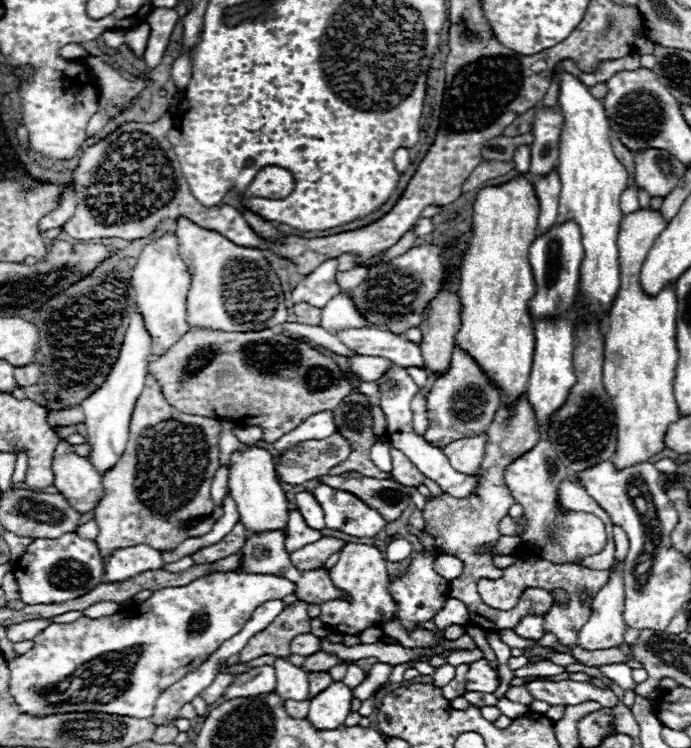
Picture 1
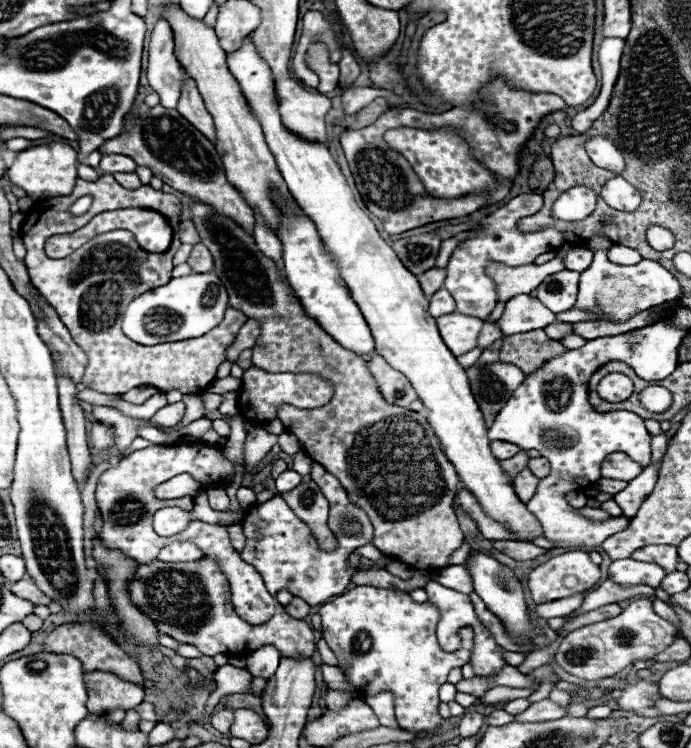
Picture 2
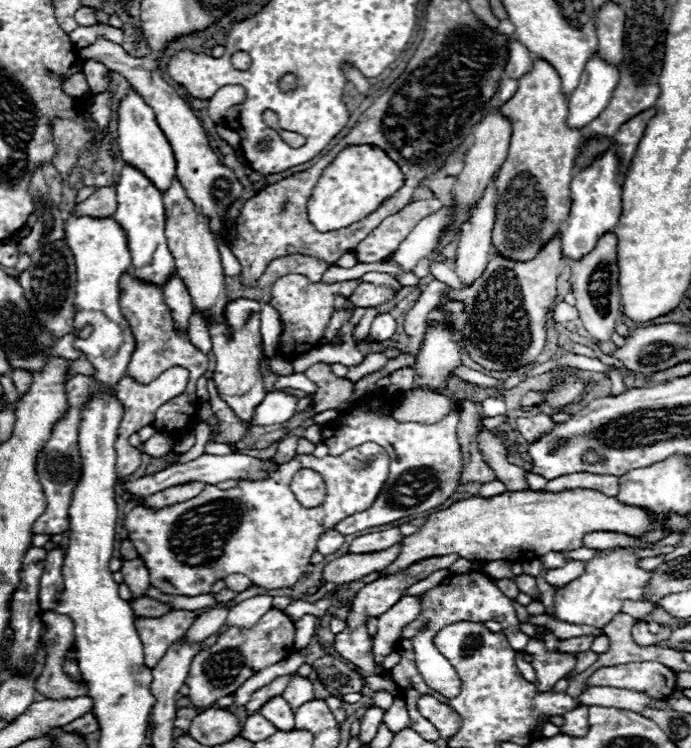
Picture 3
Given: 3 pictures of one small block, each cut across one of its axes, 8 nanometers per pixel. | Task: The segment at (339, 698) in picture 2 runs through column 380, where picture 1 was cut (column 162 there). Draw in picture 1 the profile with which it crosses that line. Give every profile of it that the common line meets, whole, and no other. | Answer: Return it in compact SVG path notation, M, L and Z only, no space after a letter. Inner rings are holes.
M232 572L232 574L212 574L212 576L198 578L198 580L190 582L188 586L172 586L172 588L156 590L144 604L134 604L132 608L120 610L118 614L112 614L112 616L108 616L108 618L96 618L96 620L80 618L80 620L70 622L70 624L50 624L48 628L44 628L44 630L32 640L32 642L34 642L34 648L32 648L32 650L28 650L28 652L22 654L18 660L14 660L14 662L8 664L10 676L12 676L12 678L10 678L10 694L14 696L14 700L16 700L16 704L20 706L20 710L22 710L22 712L28 712L28 714L32 714L32 716L46 716L46 714L52 714L52 712L104 712L104 714L120 714L120 716L130 716L130 718L150 718L152 712L154 712L154 706L156 706L156 698L158 698L158 694L160 694L162 690L166 690L166 688L172 686L174 682L182 680L188 672L196 670L196 668L202 664L200 660L206 660L214 650L220 648L222 642L226 642L226 640L232 638L236 632L240 632L240 628L250 620L252 612L254 612L260 604L264 604L264 602L268 602L268 600L284 598L284 596L292 594L294 590L296 590L296 588L294 588L294 584L292 584L290 580L280 578L280 576L274 576L274 574L244 574L244 572L240 572L240 574L236 574L236 572ZM90 662L94 664L94 672L90 674L94 680L92 680L90 686L86 684L86 686L80 690L80 692L86 692L86 698L78 700L76 704L64 702L64 700L50 702L50 692L56 690L56 686L58 686L62 680L70 678L80 666L90 664Z

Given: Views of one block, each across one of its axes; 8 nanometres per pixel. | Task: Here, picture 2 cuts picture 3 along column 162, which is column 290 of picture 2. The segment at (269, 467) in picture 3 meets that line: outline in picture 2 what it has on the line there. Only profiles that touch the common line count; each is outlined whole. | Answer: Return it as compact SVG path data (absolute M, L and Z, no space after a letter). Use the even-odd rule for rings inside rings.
M286 470L276 478L276 490L282 494L282 492L288 492L288 490L296 488L300 482L302 482L302 476L298 472Z

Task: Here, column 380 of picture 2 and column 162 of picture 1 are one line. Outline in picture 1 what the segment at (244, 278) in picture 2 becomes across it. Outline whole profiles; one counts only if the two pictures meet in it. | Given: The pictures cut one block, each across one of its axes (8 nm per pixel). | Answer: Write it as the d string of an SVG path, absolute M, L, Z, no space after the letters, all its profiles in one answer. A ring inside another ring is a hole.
M146 376L146 386L132 412L130 438L126 450L118 464L112 470L108 470L108 474L104 474L104 496L94 512L94 520L98 524L96 546L100 548L104 562L108 560L108 552L114 552L116 548L128 548L132 544L148 544L160 552L172 550L188 538L188 530L180 530L182 520L212 514L214 502L210 496L210 484L220 466L218 434L218 420L184 414L172 408L164 400L156 380L152 376Z

